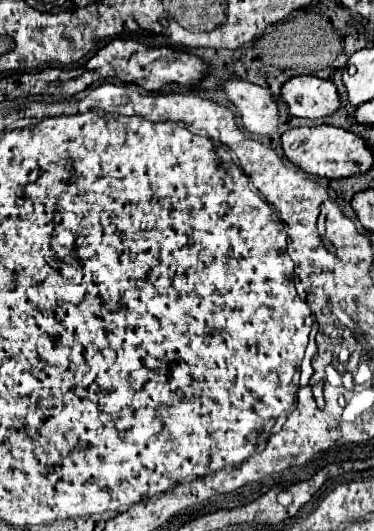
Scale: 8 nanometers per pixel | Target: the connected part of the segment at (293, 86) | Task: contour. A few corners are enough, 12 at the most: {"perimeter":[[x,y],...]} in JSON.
{"perimeter":[[296,76],[282,100],[298,118],[340,110],[336,86],[316,76]]}

